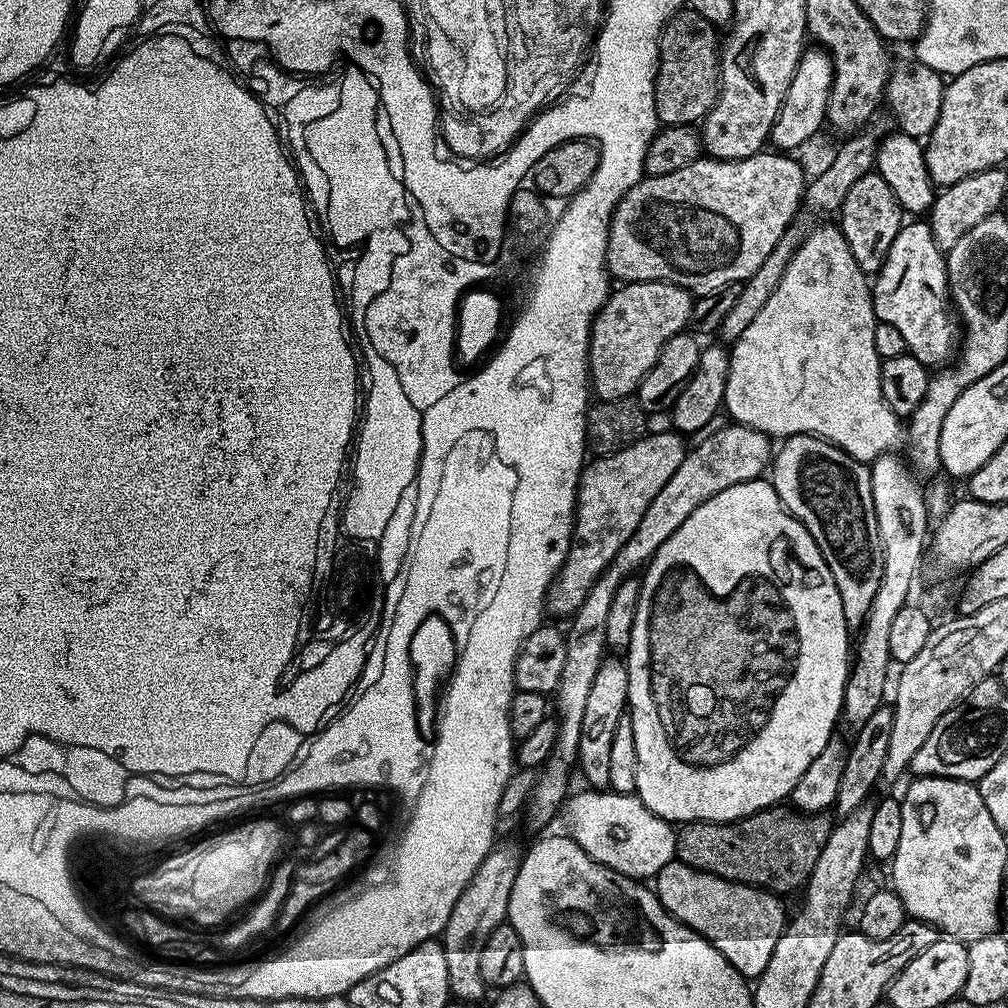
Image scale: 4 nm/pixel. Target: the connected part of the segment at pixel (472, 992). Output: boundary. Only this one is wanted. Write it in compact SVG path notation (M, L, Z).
M493 843L486 854L482 866L470 878L466 890L454 902L454 910L450 910L450 918L442 933L442 943L446 954L446 974L448 975L448 991L460 1000L480 1000L486 993L486 985L482 974L482 950L486 947L486 938L494 934L498 925L508 918L510 890L514 886L514 878L518 878L518 870L522 859L522 848L516 844Z

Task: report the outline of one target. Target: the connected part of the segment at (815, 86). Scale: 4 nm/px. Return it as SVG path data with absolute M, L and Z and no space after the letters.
M819 46L805 47L804 53L800 55L794 78L790 82L790 90L786 90L786 98L782 102L779 114L776 115L770 137L771 143L780 150L796 150L792 148L802 147L823 124L826 124L828 99L831 93L831 58Z

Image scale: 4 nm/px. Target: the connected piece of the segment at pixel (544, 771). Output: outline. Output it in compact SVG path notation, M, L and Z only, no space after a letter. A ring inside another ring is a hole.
M729 423L721 426L719 430L702 446L685 451L682 466L674 470L674 478L662 486L662 490L646 506L646 514L642 514L642 522L638 522L638 530L630 534L626 546L614 554L612 561L606 566L606 570L594 582L590 594L578 606L578 610L570 617L572 625L566 628L566 662L562 671L561 682L554 693L558 715L558 738L554 742L554 750L550 758L539 769L535 777L532 795L526 803L528 820L536 828L544 828L552 820L556 811L561 811L562 805L569 799L568 779L577 767L576 751L578 750L578 734L582 734L582 713L586 710L586 701L594 678L598 675L598 666L606 659L606 617L609 615L614 594L622 586L624 580L633 574L639 573L652 559L652 555L714 494L726 490L726 486L738 486L738 482L750 482L761 479L769 467L774 456L774 444L763 432L747 428L745 424Z

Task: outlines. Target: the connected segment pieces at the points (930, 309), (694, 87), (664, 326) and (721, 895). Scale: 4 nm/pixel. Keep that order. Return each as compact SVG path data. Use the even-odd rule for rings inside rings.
M905 223L900 227L898 238L894 238L894 246L890 246L890 254L875 273L871 287L877 321L895 326L902 333L910 355L929 366L944 366L951 356L953 359L958 348L958 316L950 307L945 253L934 242L931 223Z
M689 8L680 9L660 36L659 70L655 82L657 121L665 127L687 127L707 116L719 96L720 36L717 27Z
M655 280L654 282L625 283L613 291L608 300L600 307L596 321L592 324L592 337L586 345L586 367L590 373L590 388L601 401L628 400L637 391L646 374L659 361L663 347L670 338L683 333L692 319L693 293L688 289Z
M674 859L654 878L654 891L662 906L678 922L706 938L746 978L755 978L766 970L778 938L784 934L786 915L779 895L751 888L709 872L700 872Z

